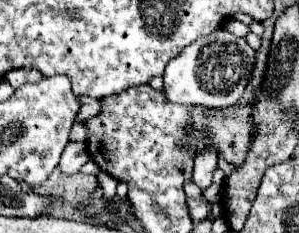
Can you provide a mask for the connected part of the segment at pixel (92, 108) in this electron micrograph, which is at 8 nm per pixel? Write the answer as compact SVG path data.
M82 96L82 112L78 114L76 120L88 120L92 116L96 116L100 112L100 100L98 98L90 98L90 96Z

